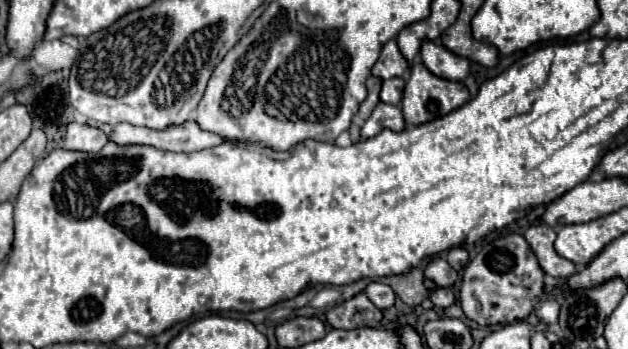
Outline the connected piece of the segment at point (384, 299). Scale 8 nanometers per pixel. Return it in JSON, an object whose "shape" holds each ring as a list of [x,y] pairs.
{"shape":[[[371,282],[367,288],[365,288],[365,294],[367,298],[381,310],[385,308],[391,308],[393,302],[395,302],[395,292],[387,286],[387,284],[381,284],[381,282]]]}

